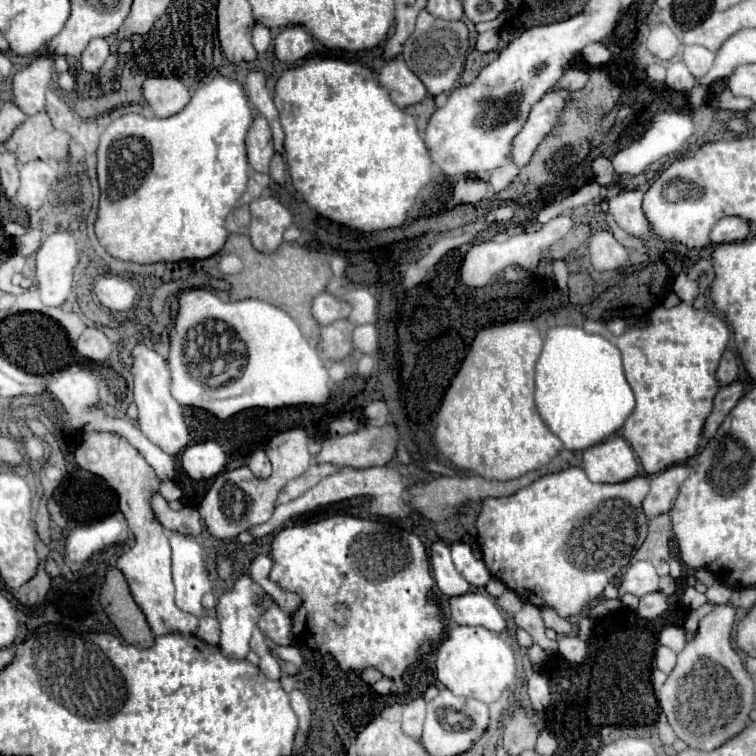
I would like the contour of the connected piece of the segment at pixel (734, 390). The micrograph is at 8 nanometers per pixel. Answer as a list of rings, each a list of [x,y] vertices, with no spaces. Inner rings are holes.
[[[732,382],[728,386],[722,386],[714,398],[714,410],[712,414],[708,416],[706,420],[706,426],[704,426],[704,438],[712,438],[720,424],[724,422],[724,418],[728,416],[728,412],[738,404],[738,400],[744,396],[744,390],[746,386],[742,382]]]

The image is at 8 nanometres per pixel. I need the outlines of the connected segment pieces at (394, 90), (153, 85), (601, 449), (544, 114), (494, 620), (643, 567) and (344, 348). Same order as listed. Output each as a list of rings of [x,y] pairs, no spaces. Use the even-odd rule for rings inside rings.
[[[400,58],[388,60],[384,64],[384,68],[380,70],[378,80],[380,80],[382,86],[386,86],[390,90],[392,100],[400,108],[420,104],[428,94],[428,90],[424,88],[422,80]]]
[[[152,76],[144,82],[144,98],[154,110],[156,118],[168,118],[188,104],[190,92],[176,78]]]
[[[612,436],[606,442],[588,448],[582,458],[586,476],[592,482],[620,484],[624,480],[632,480],[632,476],[638,474],[634,450],[620,436]]]
[[[558,88],[548,92],[532,110],[528,116],[528,122],[524,124],[522,132],[514,138],[514,150],[512,156],[518,166],[524,166],[530,162],[534,150],[538,144],[552,132],[552,128],[558,124],[560,114],[564,112],[570,98],[568,88]]]
[[[468,592],[464,596],[450,598],[450,618],[456,624],[484,626],[496,634],[502,634],[508,630],[504,612],[488,594]]]
[[[632,562],[632,566],[622,578],[622,590],[640,598],[650,592],[656,592],[658,582],[660,582],[660,576],[656,574],[650,562]]]
[[[336,320],[322,328],[322,354],[330,358],[344,358],[352,354],[352,332],[354,324],[350,320]]]

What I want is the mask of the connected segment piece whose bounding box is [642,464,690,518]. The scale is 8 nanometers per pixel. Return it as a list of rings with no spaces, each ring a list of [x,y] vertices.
[[[678,464],[678,466],[672,466],[668,470],[656,474],[650,480],[650,492],[648,492],[648,496],[644,498],[644,504],[642,504],[648,518],[670,512],[670,508],[676,500],[676,492],[678,492],[680,484],[686,480],[688,472],[690,472],[688,466]]]

